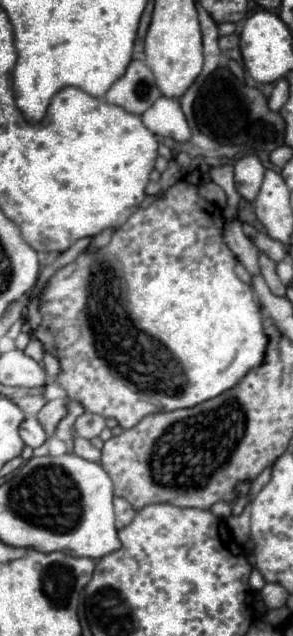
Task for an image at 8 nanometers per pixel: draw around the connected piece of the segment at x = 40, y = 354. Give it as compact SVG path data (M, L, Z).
M29 336L29 345L27 344L27 348L25 348L25 350L21 350L21 351L25 352L25 354L27 354L27 356L29 356L30 358L33 358L33 360L35 360L35 362L39 363L41 368L43 367L41 365L41 362L43 362L43 360L45 359L45 356L53 356L51 354L47 354L47 353L43 352L41 343L33 344L32 339L30 339L30 336Z

